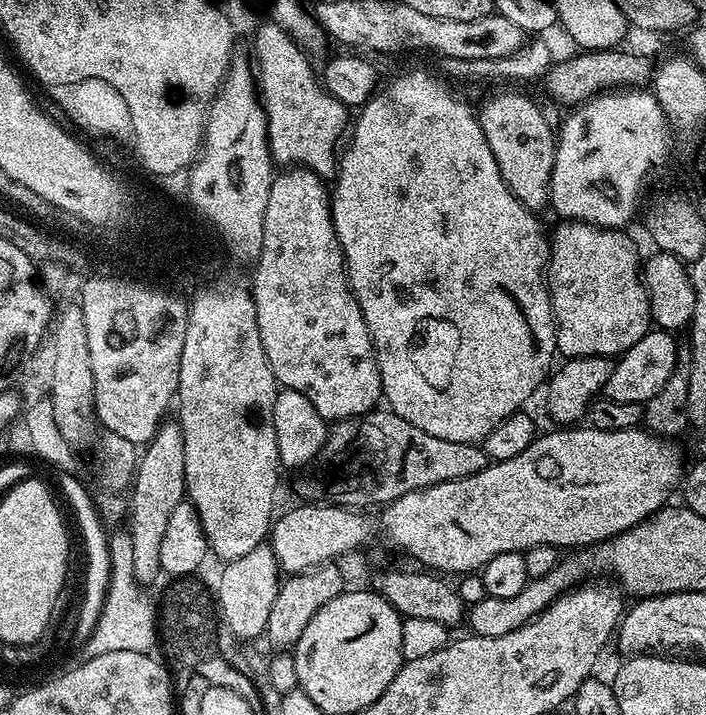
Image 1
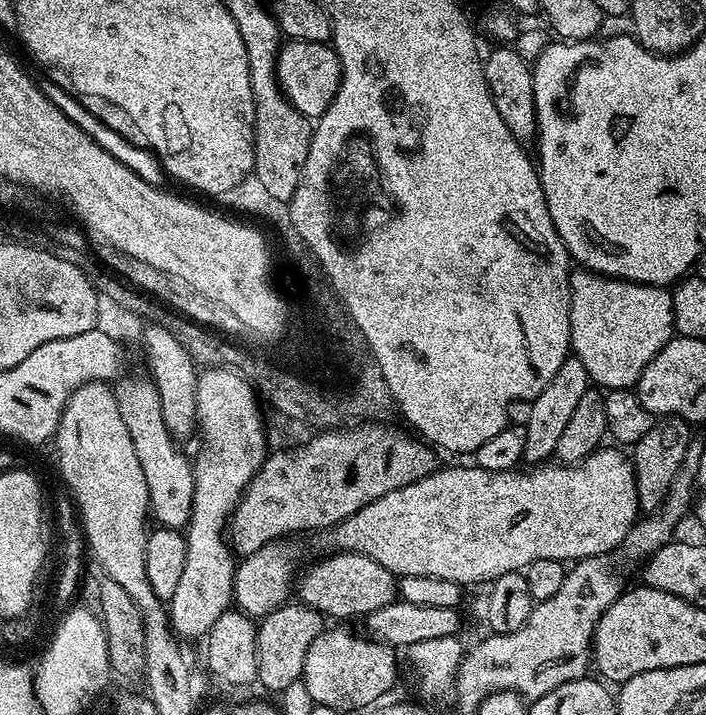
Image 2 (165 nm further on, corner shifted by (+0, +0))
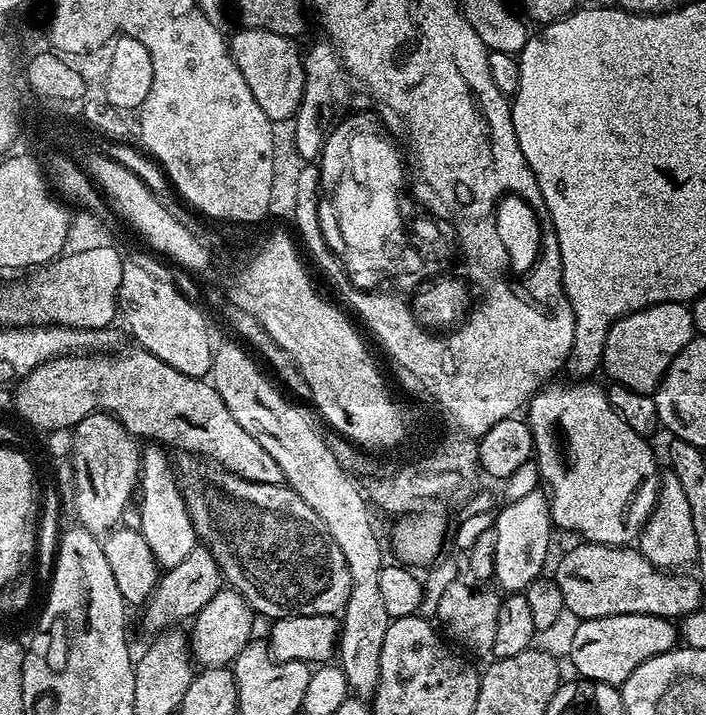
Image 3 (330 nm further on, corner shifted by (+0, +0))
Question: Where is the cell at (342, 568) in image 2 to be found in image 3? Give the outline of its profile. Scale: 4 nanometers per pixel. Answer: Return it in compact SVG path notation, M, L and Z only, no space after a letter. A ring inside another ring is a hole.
M184 454L181 457L180 464L178 460L178 483L199 543L207 546L212 552L214 562L218 562L220 567L223 583L238 594L242 594L242 598L251 606L257 617L269 616L269 621L275 622L284 620L288 616L336 616L343 613L344 608L347 606L347 600L350 598L352 584L346 558L343 557L337 543L334 542L334 538L327 532L327 527L323 524L322 519L318 518L318 514L299 497L295 490L284 484L263 484L262 482L243 480L242 477L234 475L230 470L226 470L215 460L201 458L195 454Z

